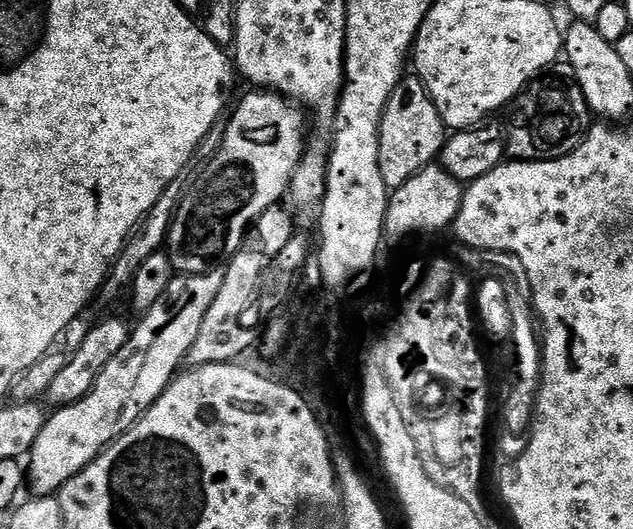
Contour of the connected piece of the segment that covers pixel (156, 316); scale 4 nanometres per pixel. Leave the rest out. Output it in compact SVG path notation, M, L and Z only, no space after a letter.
M220 272L173 277L170 288L158 299L158 304L154 304L154 308L150 308L141 317L144 319L129 333L126 348L122 348L122 352L118 352L118 356L114 356L114 360L110 360L110 364L102 368L94 388L90 388L87 396L69 406L53 409L47 415L42 432L38 432L38 440L34 440L26 462L26 478L35 497L59 495L60 489L71 478L85 470L107 446L117 442L164 395L172 379L177 377L181 369L179 366L185 365L190 348L194 348L194 340L198 340L198 331L202 329L202 320L206 320L210 304L214 304L215 298L218 297L223 279L224 275Z

